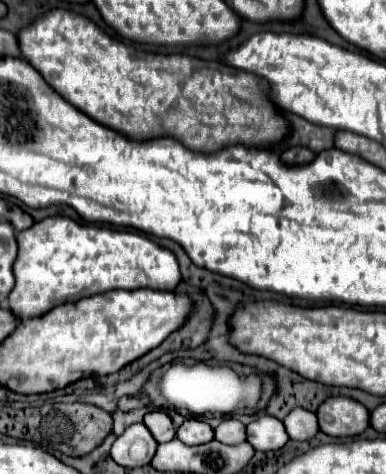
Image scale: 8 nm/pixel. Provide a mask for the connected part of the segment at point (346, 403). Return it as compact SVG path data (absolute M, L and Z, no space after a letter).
M329 398L317 410L321 432L343 438L357 436L369 426L369 410L351 398Z

